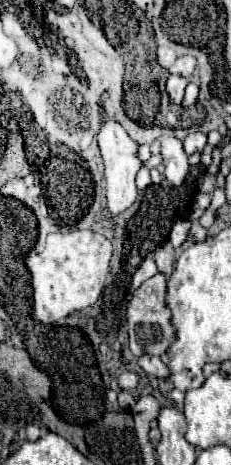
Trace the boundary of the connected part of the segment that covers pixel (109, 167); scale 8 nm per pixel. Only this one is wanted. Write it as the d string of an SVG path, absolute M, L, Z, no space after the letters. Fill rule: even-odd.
M101 111L101 127L99 127L99 149L101 157L105 161L105 181L107 181L107 207L113 217L129 209L137 199L137 187L135 187L135 175L141 169L141 161L137 159L137 143L127 135L127 131L121 127L121 123L111 121L105 111Z

